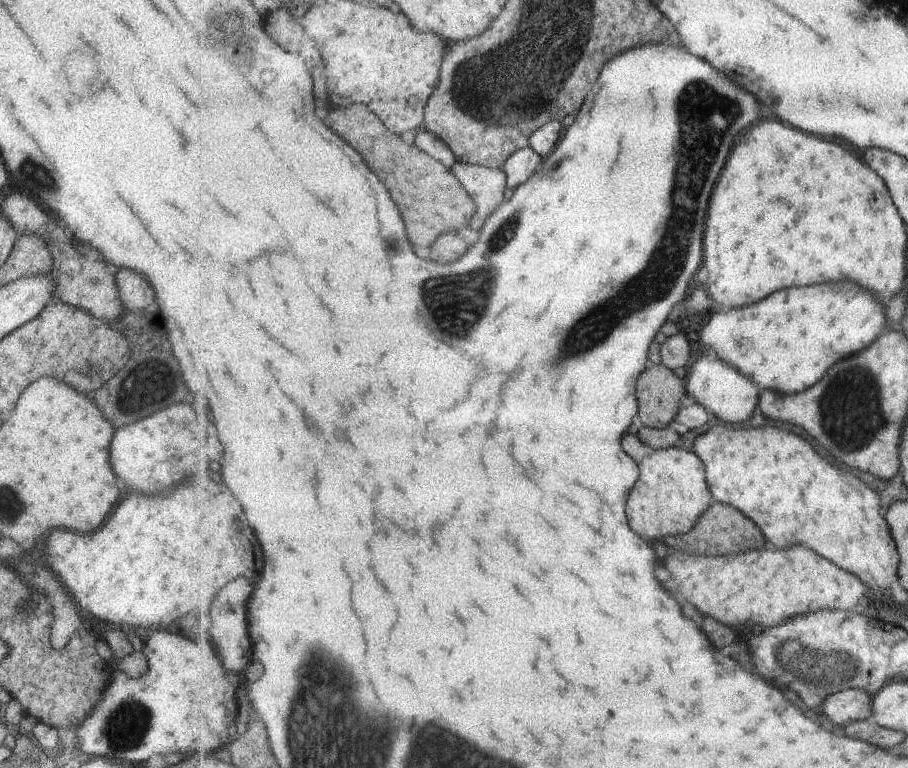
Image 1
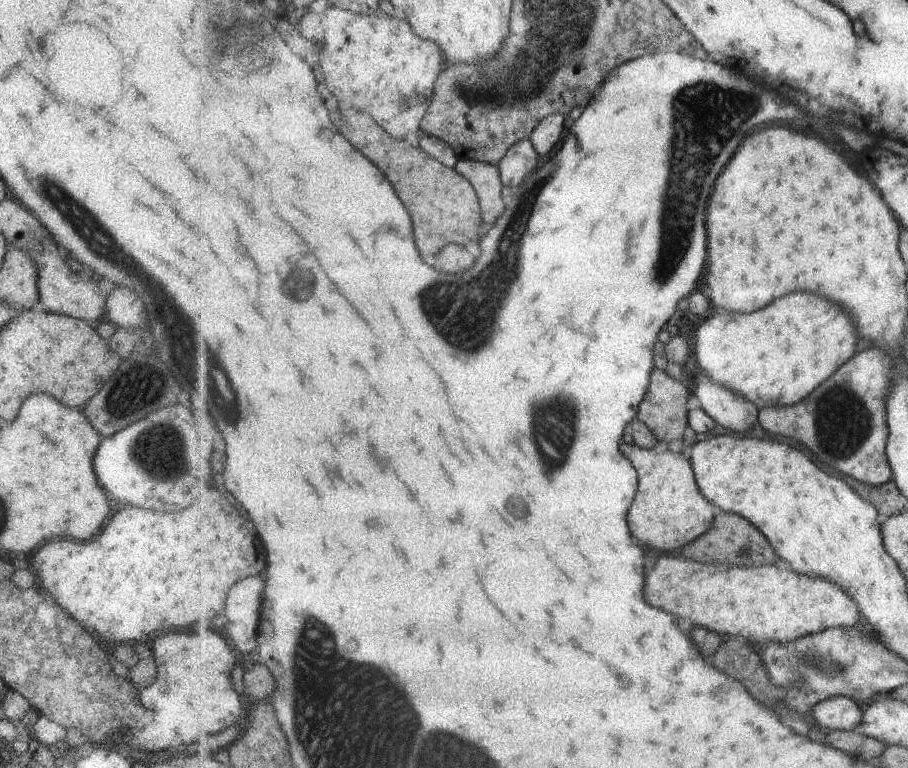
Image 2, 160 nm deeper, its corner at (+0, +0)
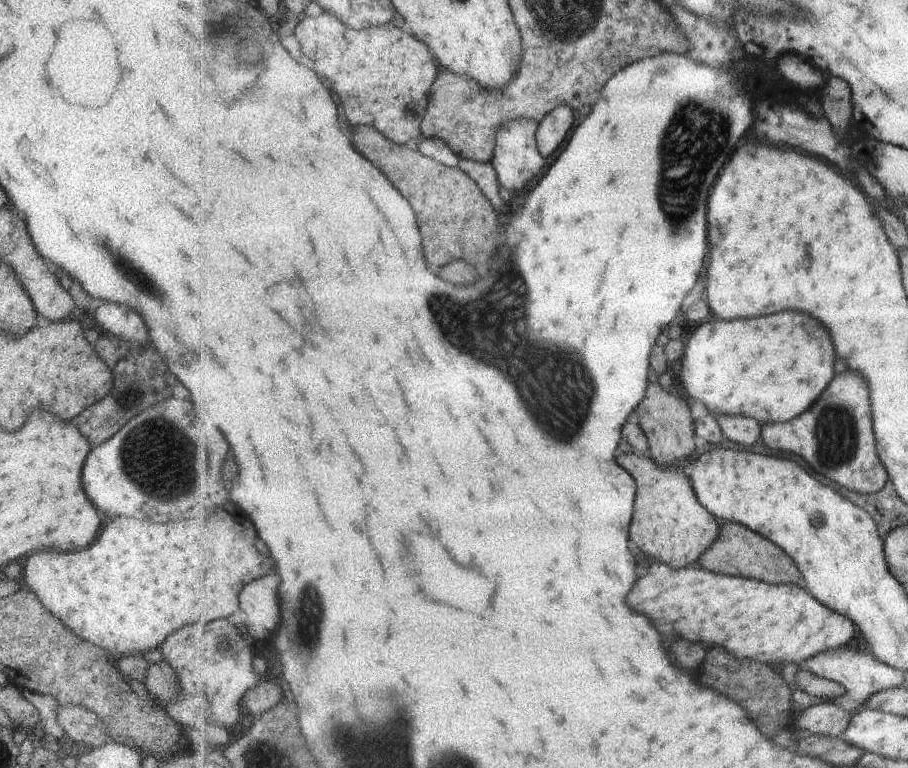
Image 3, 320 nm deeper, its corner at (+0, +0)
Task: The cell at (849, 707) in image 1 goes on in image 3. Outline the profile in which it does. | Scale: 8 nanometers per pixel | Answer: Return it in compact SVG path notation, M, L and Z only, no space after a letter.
M829 702L802 708L796 717L793 728L807 730L813 735L841 736L851 722L852 713Z

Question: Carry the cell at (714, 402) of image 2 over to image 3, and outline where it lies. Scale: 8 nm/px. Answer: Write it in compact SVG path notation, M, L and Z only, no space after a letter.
M715 415L726 437L740 446L753 446L762 434L762 424L745 415Z

